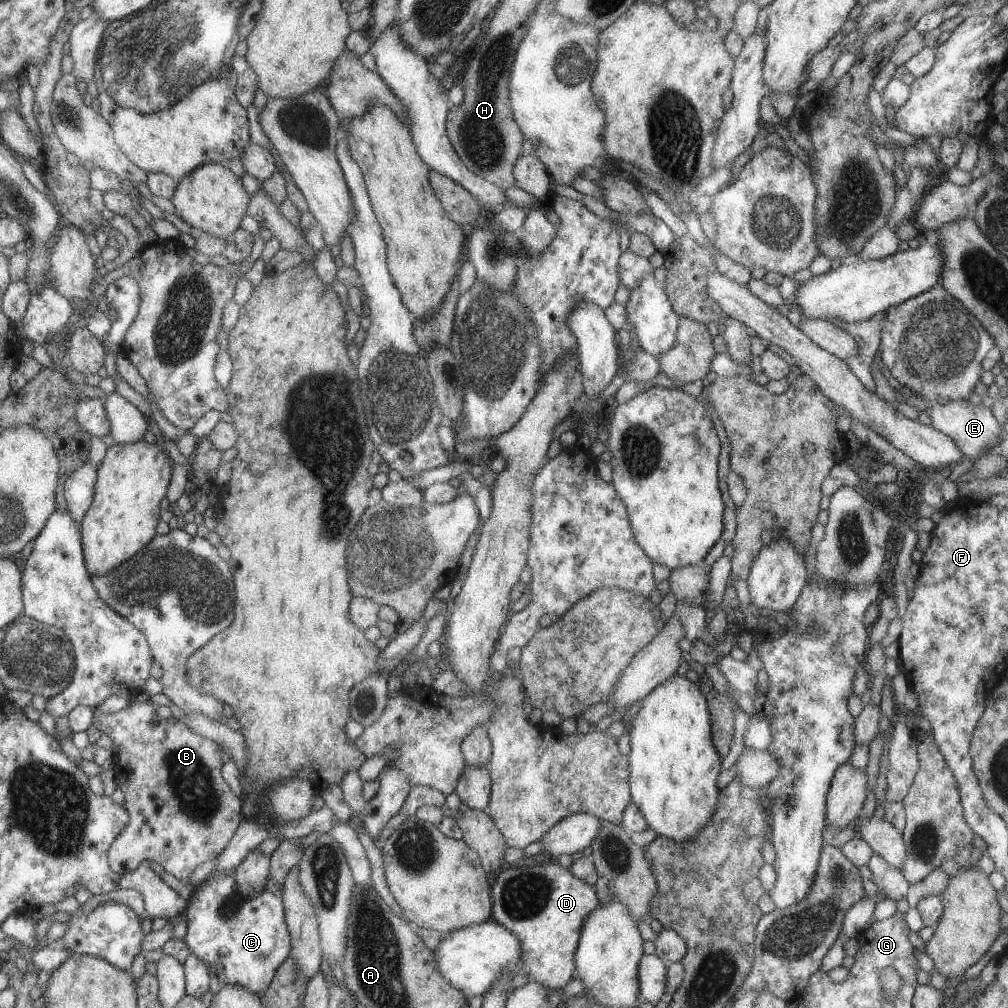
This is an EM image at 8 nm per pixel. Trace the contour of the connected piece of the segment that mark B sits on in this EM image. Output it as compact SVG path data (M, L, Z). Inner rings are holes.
M148 700L131 703L115 713L94 710L92 724L113 743L114 780L118 790L123 792L123 806L128 815L127 825L107 852L107 861L110 870L118 876L149 861L159 864L182 884L188 884L195 868L217 857L238 830L242 820L241 800L221 775L223 750L215 742L188 730L178 720L157 718L155 710Z

